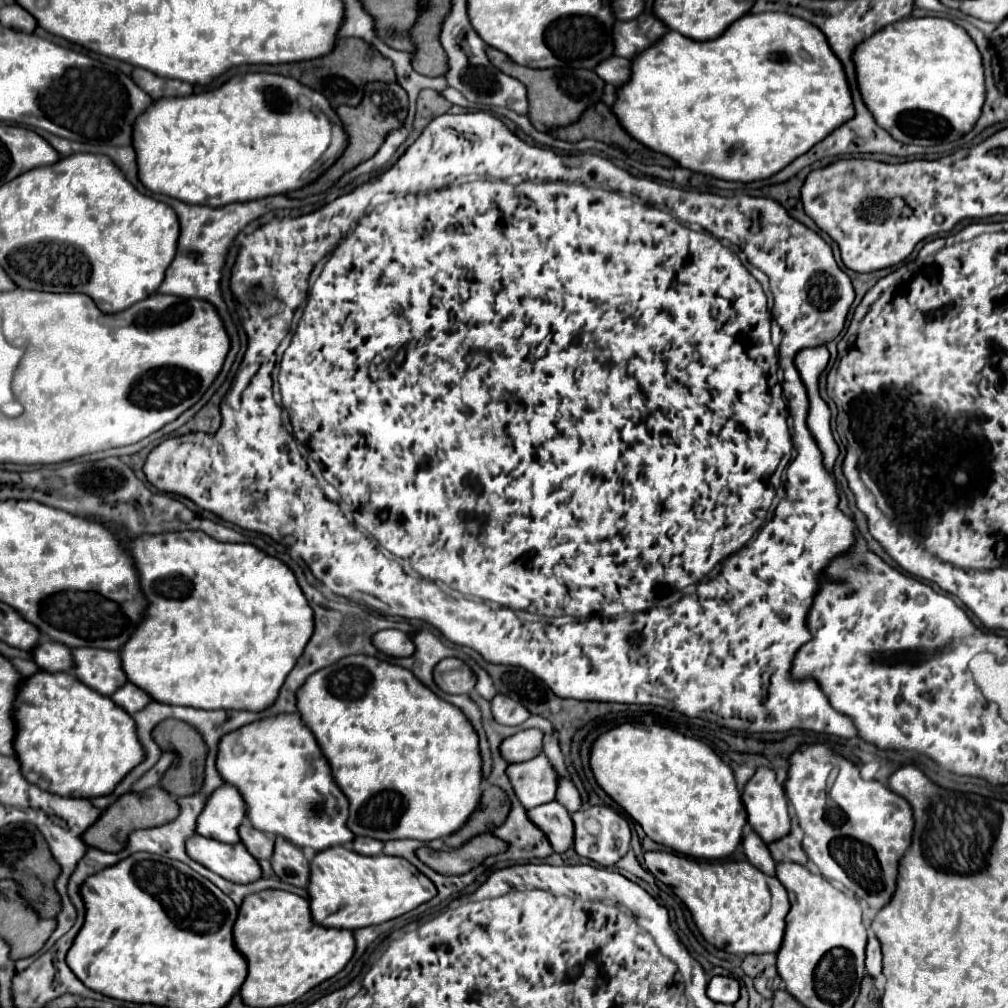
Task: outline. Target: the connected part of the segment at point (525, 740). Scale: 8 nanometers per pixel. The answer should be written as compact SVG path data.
M538 728L522 730L522 732L506 738L500 744L500 752L510 764L512 762L526 762L542 752L542 748L544 748L542 740L544 740L542 730L538 730Z

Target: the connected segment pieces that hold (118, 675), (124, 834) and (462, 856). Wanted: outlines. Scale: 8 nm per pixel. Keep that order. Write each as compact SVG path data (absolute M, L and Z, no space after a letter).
M82 648L82 650L72 650L72 656L74 656L72 674L100 694L112 696L128 680L122 670L120 654L114 650Z
M154 786L154 788L148 788L144 794L132 792L132 794L122 796L120 800L116 800L98 818L98 822L86 830L86 834L82 838L84 838L84 842L88 846L94 846L94 848L100 848L100 850L106 850L106 852L120 852L126 846L128 836L134 830L154 828L154 826L162 826L166 822L172 822L178 812L180 812L180 806L178 806L176 798L172 798L170 794L166 794L166 790L162 790L160 786L158 788Z
M482 834L454 850L440 852L432 848L420 848L418 858L424 864L428 864L432 870L446 876L454 876L454 874L466 874L478 864L482 864L484 858L496 856L506 850L508 850L508 842L496 838L494 834Z

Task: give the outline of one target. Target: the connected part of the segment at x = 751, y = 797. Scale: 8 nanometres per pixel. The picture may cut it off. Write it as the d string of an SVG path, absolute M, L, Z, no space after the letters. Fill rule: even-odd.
M758 768L742 792L742 802L748 812L748 824L766 844L790 834L788 800L774 770Z

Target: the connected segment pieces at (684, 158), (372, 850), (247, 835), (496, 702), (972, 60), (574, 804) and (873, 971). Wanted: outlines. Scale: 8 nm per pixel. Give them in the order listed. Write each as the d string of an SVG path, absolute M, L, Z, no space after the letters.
M766 12L766 14L746 14L738 22L734 22L720 38L706 40L706 42L686 38L678 32L666 34L666 38L662 38L658 44L650 46L650 50L646 50L644 54L638 54L638 58L634 58L634 76L630 78L626 88L622 86L618 90L618 102L612 110L632 138L636 138L638 142L642 142L644 146L648 146L656 152L662 152L662 154L674 158L680 166L700 172L700 174L722 178L722 180L752 182L752 180L770 178L772 174L780 172L790 162L794 162L798 156L806 154L812 146L816 146L822 138L826 138L826 134L832 134L834 128L842 126L842 122L846 122L846 118L850 118L850 114L854 114L854 106L850 106L850 98L852 98L852 94L850 94L850 88L846 82L846 74L844 74L838 58L834 58L834 52L830 50L830 44L826 42L826 36L814 24L810 24L798 16L790 16L790 14L782 14L782 12Z
M356 836L354 842L352 842L352 848L354 852L358 854L364 854L364 856L378 856L382 854L382 842L378 842L376 838L362 838L362 836Z
M242 822L242 826L238 828L242 844L248 848L248 852L256 858L256 860L270 860L272 852L274 852L274 838L252 828L250 822Z
M496 694L492 698L492 716L494 716L494 720L498 724L504 724L504 726L520 726L532 714L520 702L514 702L510 696Z
M906 18L894 26L886 26L856 48L854 62L864 104L874 120L898 142L918 146L954 142L968 134L982 114L986 102L982 56L970 34L948 18Z
M560 778L560 784L558 784L558 794L556 794L556 800L570 812L578 812L580 806L582 806L582 800L580 800L580 794L578 790L574 788L574 784L566 778Z
M868 930L866 970L868 970L868 974L870 974L874 980L882 974L882 952L880 952L880 942L878 942L878 938L872 934L872 930Z

